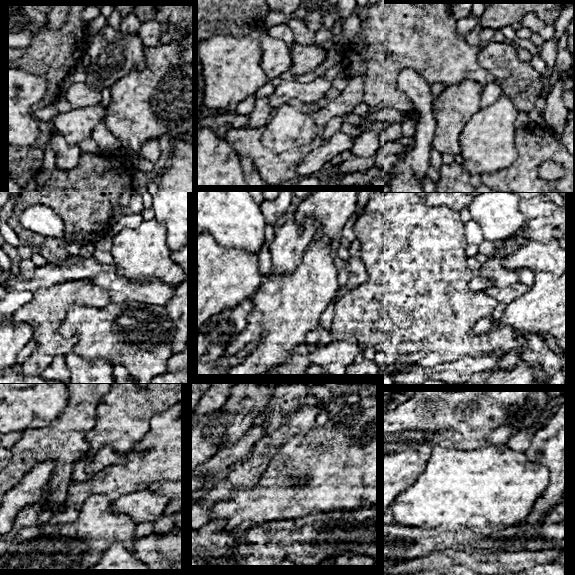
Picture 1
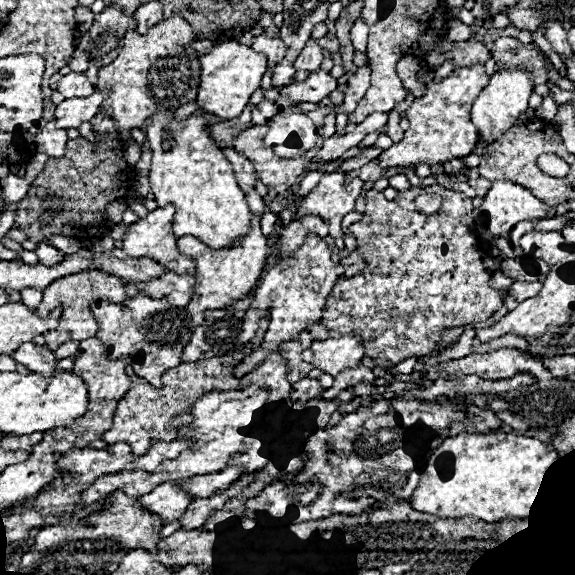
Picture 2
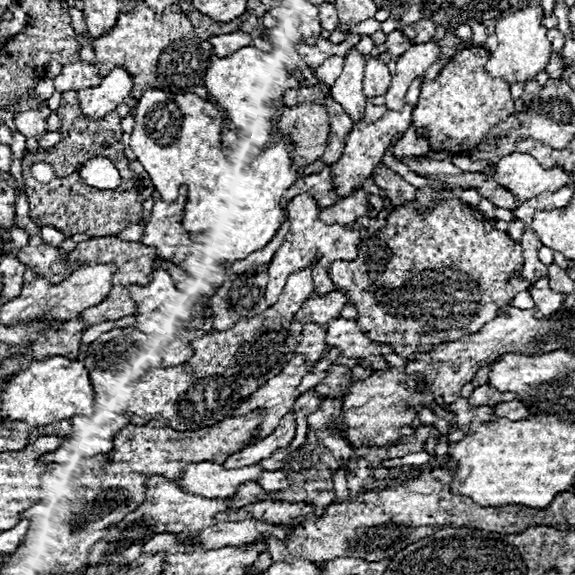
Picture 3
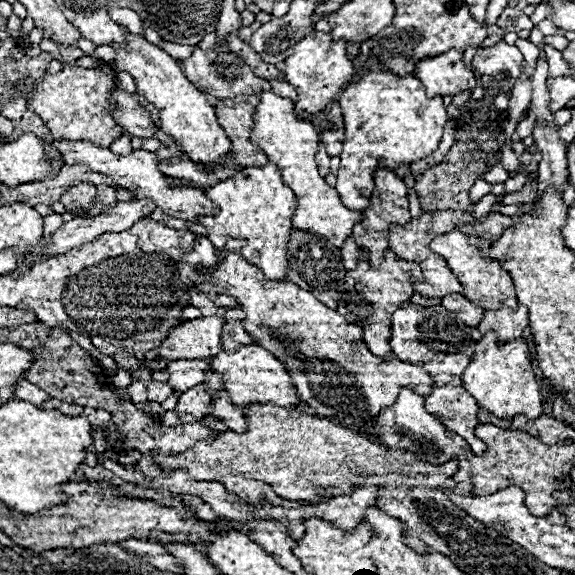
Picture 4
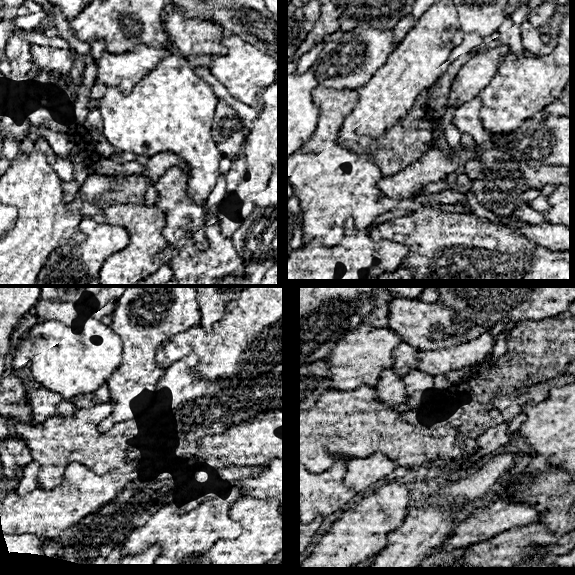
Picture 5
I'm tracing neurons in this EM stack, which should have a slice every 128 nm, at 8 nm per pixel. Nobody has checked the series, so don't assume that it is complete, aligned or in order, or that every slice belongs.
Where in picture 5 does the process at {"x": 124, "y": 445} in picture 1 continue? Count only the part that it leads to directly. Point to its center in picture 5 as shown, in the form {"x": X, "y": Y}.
{"x": 324, "y": 297}

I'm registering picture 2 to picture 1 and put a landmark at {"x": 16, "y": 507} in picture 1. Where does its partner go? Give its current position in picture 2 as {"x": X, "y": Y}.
{"x": 27, "y": 513}

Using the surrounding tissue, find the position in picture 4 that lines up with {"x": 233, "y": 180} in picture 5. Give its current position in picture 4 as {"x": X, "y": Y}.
{"x": 321, "y": 178}

